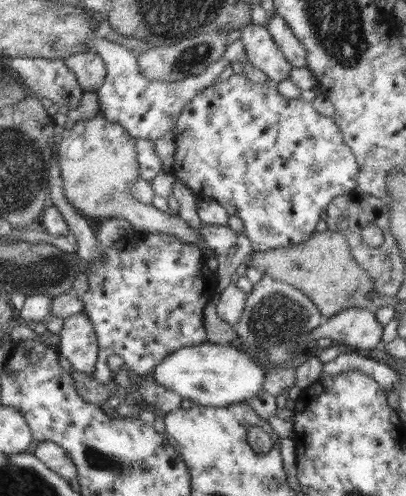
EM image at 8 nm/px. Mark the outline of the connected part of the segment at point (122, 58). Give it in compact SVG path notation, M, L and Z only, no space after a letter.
M94 39L87 44L88 52L95 52L103 59L106 69L105 83L98 89L99 111L110 122L122 124L130 135L140 140L156 140L174 130L181 111L195 96L211 87L225 70L220 59L214 61L203 73L190 75L173 83L151 81L138 64L138 58L130 49L105 39Z

